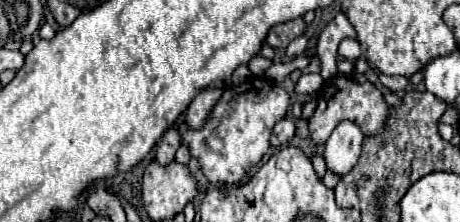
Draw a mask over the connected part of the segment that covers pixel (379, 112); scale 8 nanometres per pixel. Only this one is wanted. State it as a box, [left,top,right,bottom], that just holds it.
[309,74,391,146]

